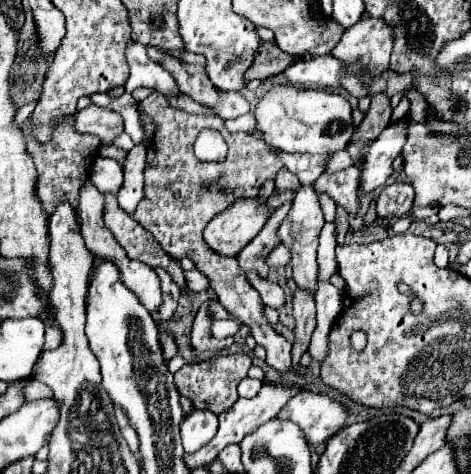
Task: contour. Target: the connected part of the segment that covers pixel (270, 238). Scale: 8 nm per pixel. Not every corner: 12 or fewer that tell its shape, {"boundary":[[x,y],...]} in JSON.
{"boundary":[[284,202],[268,218],[256,238],[238,254],[242,272],[268,274],[264,258],[280,244],[278,224],[292,202]]}

